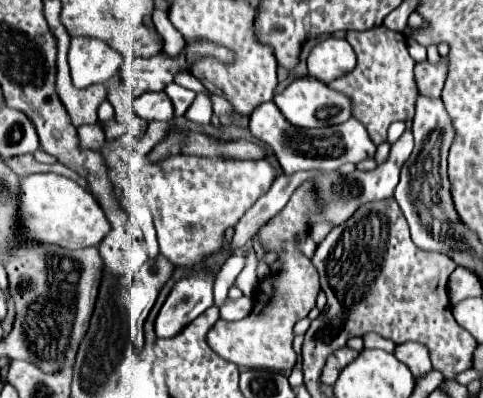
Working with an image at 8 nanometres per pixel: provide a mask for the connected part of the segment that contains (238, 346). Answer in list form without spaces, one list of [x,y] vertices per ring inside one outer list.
[[[305,181],[301,187],[297,187],[287,207],[283,207],[279,215],[275,215],[257,231],[255,239],[261,243],[263,251],[277,251],[281,269],[259,281],[259,291],[255,291],[255,303],[249,317],[241,321],[219,319],[215,327],[211,327],[211,331],[207,333],[207,343],[211,343],[211,349],[219,357],[247,369],[293,369],[297,361],[297,355],[293,351],[293,327],[315,307],[315,299],[319,293],[317,269],[297,247],[301,235],[305,235],[309,229],[307,211],[319,211],[319,207],[315,207],[315,187],[311,187],[311,181]]]

